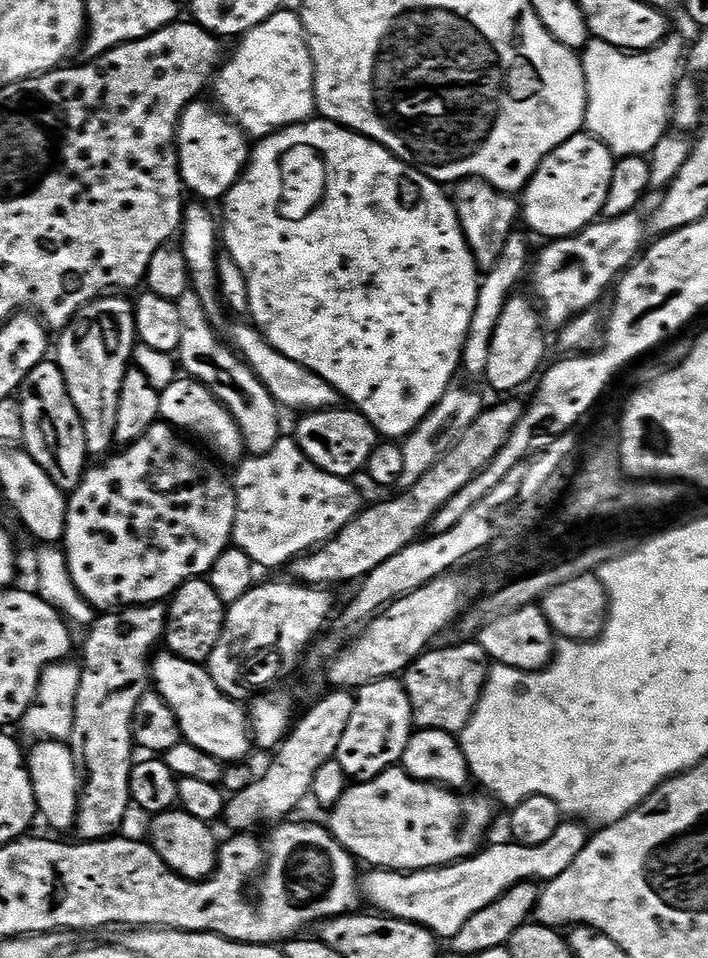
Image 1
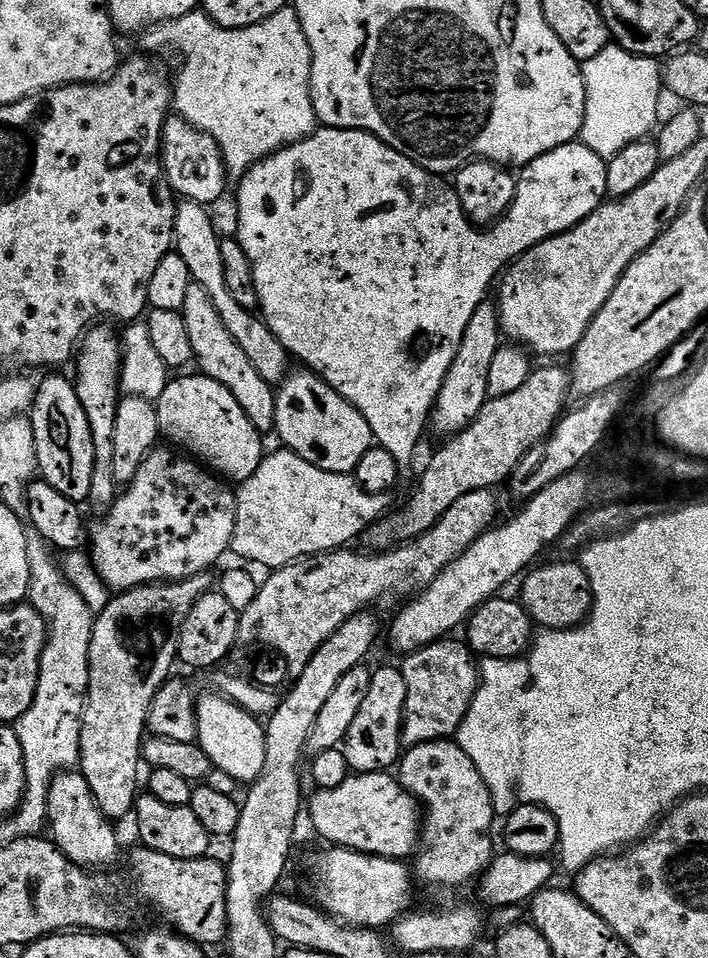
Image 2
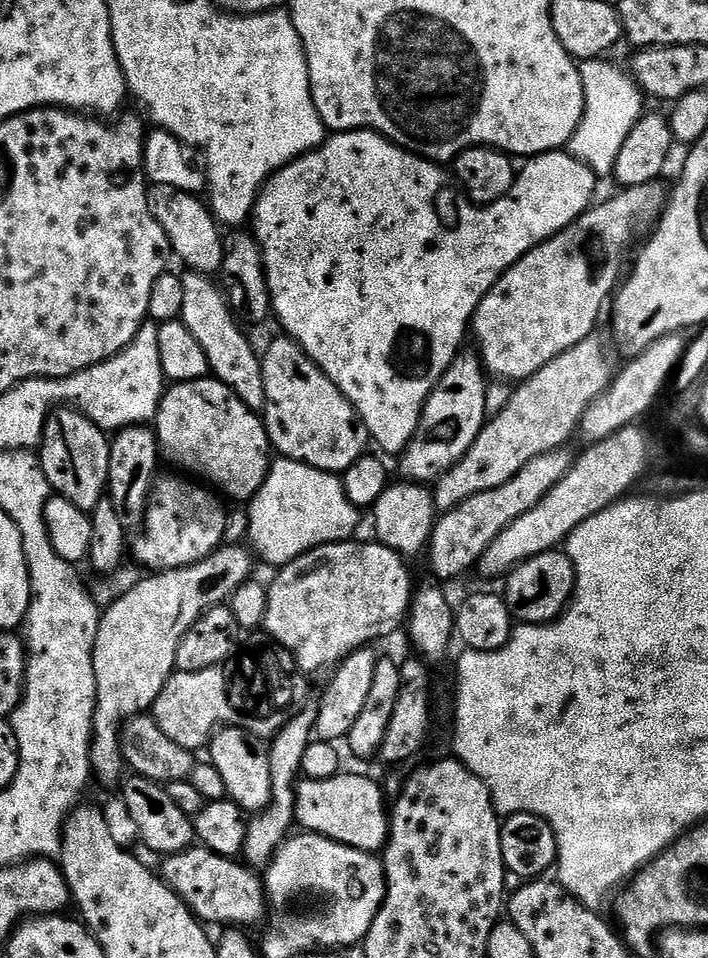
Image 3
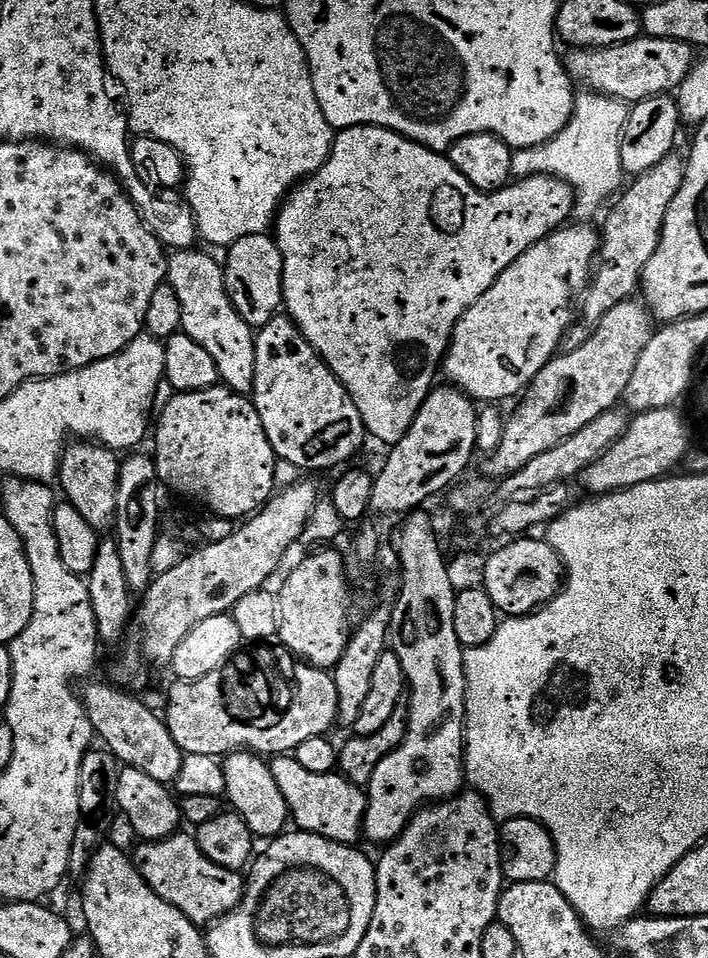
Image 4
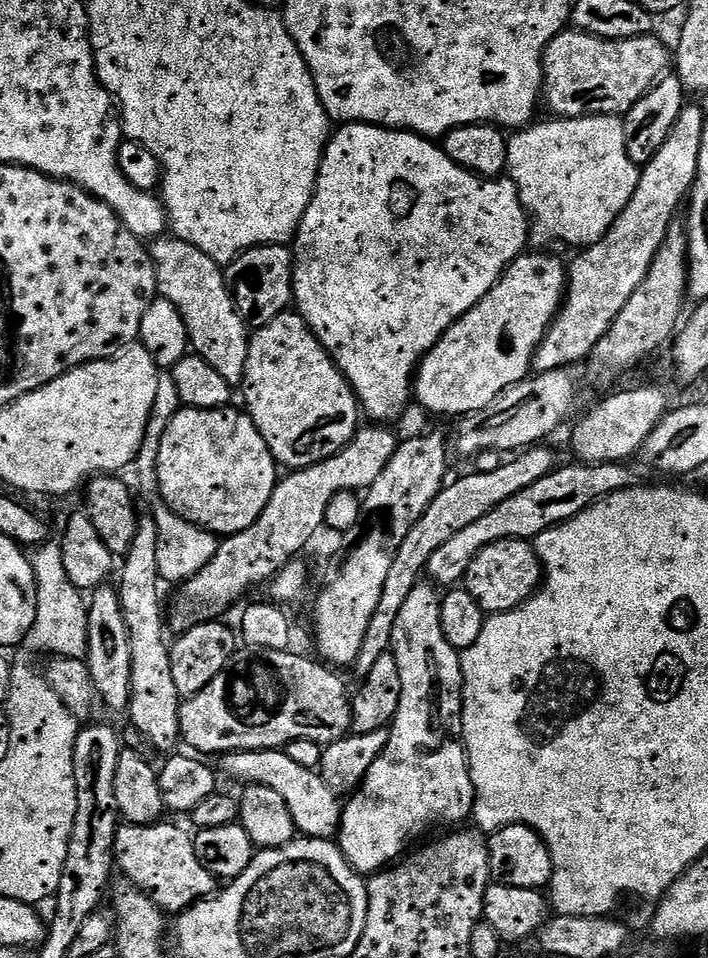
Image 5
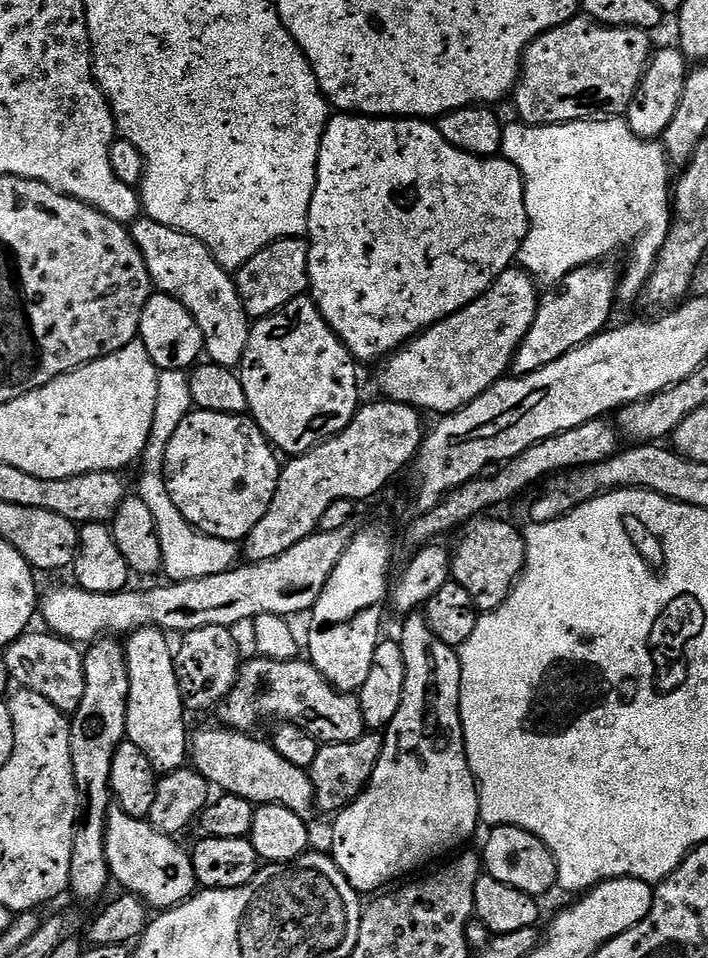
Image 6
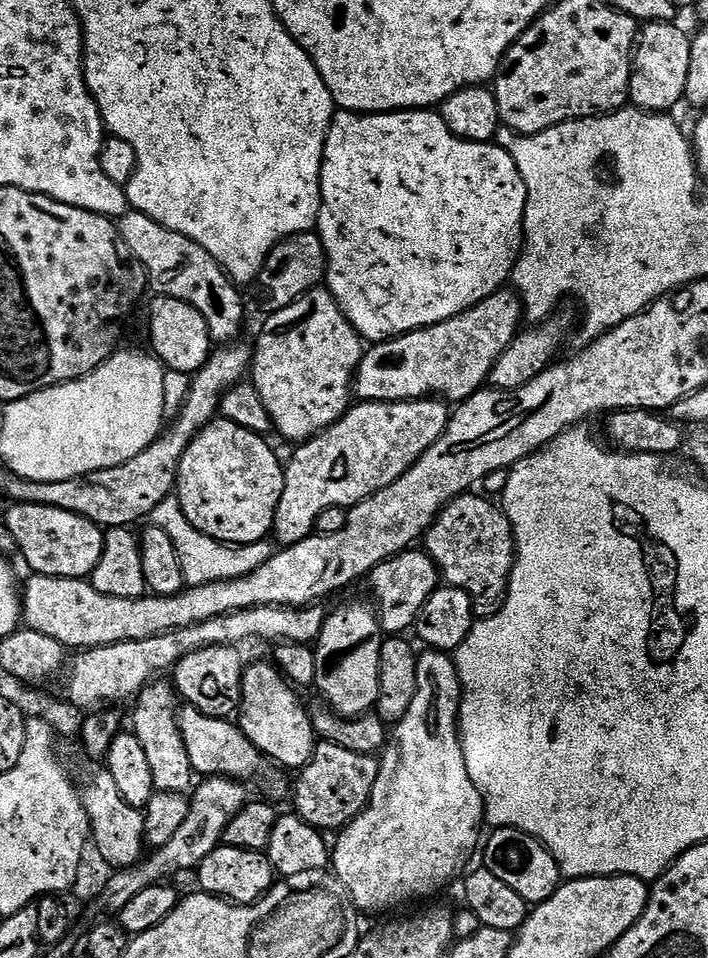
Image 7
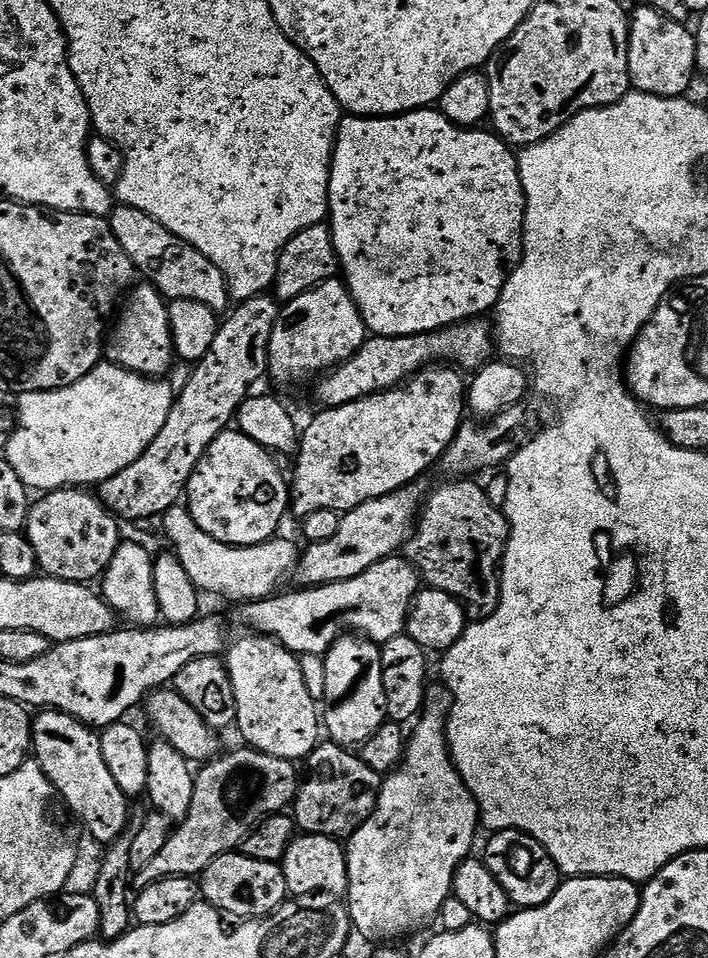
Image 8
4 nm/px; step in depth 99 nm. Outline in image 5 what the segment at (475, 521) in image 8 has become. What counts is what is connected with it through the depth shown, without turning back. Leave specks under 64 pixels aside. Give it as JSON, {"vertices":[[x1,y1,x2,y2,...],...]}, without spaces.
{"vertices":[[498,540,486,546,470,562,466,587,470,594,484,607,485,613,509,612,529,600,541,587,542,565,540,555,527,540]]}

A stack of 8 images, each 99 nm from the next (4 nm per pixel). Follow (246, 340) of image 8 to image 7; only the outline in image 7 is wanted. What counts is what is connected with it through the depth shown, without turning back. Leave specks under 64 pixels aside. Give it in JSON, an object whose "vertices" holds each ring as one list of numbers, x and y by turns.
{"vertices":[[233,342,217,347,209,356,207,362,200,367,199,372,192,376,192,385,188,391,186,402,180,407,180,415,175,417,165,427,161,437,155,444,151,444,142,454,130,458,122,466,114,466,106,470,98,470,90,474,82,474,78,478,66,478,66,482,30,482,21,476,5,475,4,492,9,496,12,504,41,504,54,506,58,510,70,510,70,514,78,514,90,522,99,524,101,528,126,528,136,526,140,519,151,517,152,512,168,496,173,495,176,487,176,475,182,462,182,454,186,454,186,446,190,446,193,438,208,425,211,420,217,419,220,411,220,399,225,392,241,383,249,375,252,367,253,349,241,342]]}

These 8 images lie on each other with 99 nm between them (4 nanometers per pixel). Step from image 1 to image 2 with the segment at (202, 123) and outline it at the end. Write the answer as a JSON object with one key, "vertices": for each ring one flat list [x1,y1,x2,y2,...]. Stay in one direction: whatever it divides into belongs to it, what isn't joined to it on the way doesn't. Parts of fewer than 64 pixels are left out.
{"vertices":[[179,114,169,115,168,121,164,124,160,159,164,161,164,176,168,179,173,193,184,200,212,206,212,203,223,194,224,187,230,183,228,170,224,166,224,155,218,142,214,142,210,134,183,120]]}

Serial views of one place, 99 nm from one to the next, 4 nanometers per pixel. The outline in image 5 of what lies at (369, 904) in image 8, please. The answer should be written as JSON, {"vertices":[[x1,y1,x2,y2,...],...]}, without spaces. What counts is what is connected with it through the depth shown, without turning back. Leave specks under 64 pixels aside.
{"vertices":[[421,582,410,590,410,598,402,602,398,618,394,618,391,653,402,674,402,702,398,714,388,728,388,741,378,754,374,766,360,787,347,797,340,814,338,843,344,857,361,874,375,874,399,861,409,851,411,840,431,830,435,824,460,826,472,816,476,804,474,782,468,769,468,754,464,750,464,675,460,665,461,653,446,638,442,624,442,596,437,585]]}

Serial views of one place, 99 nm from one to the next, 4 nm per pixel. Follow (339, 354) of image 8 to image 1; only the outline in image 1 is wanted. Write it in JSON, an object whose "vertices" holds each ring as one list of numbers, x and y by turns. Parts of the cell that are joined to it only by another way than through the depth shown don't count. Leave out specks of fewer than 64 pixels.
{"vertices":[[337,406,321,412,309,412,297,420,300,421,294,431,296,442,306,458,321,470,352,478,355,472,363,473,367,469,370,454,378,443,378,433,363,414,348,406]]}

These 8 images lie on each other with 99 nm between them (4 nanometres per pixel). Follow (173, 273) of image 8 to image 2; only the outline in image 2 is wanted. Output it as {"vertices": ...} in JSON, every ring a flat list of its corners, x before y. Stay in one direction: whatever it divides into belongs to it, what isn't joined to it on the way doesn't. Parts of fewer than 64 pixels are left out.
{"vertices":[[194,282,189,283,182,315,186,334,190,334,193,361,197,365,200,363,199,371,205,376,214,378,214,382,222,382,222,386,226,386,226,390,230,390,230,394,238,398,238,406,246,410,246,418,254,422,254,426,261,434,271,433,276,426,276,392,273,385,267,384,258,375,258,370,250,366,250,358,246,358,242,346,238,346,234,338,230,338,210,294,206,294,202,286]]}

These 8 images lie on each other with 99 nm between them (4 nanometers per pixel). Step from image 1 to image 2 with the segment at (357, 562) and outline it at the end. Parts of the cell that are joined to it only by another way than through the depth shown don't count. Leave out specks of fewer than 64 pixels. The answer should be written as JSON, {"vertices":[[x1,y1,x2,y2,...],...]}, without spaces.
{"vertices":[[540,367,533,370,526,378,526,382,514,393,502,398,487,400,480,413,474,418,474,422,470,422,470,426,451,437,445,443,448,444,445,448,440,448,433,454,432,461,429,462,428,469,425,470,424,477,421,478,420,485,417,486,416,493,412,496,412,501,405,506,404,512,398,516,389,515,364,532,362,540,368,543,365,545,372,550,391,550,401,542,411,542,422,533,429,532,447,514,450,506,454,506,454,502,462,498,462,494,470,494,474,490,483,488,495,489,496,484,502,483,503,480,505,483,516,471,524,455,552,435,552,429,556,427,557,420,566,411,564,403,567,400,570,400,569,373,565,369,563,372,560,368]]}

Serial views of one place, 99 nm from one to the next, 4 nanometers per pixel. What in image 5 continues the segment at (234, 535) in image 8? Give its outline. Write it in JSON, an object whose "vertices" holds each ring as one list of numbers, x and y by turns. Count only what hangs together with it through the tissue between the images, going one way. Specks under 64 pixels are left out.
{"vertices":[[236,406,223,408,190,408,181,407,174,414,166,434,162,434,162,446,158,446,156,459,155,483,160,483,160,492,164,495,163,503,172,511,206,528,220,538,227,538,246,530,260,517,262,510,272,497,277,486,278,461,272,455,268,444,262,438,258,426,252,421,247,411,236,409]]}

